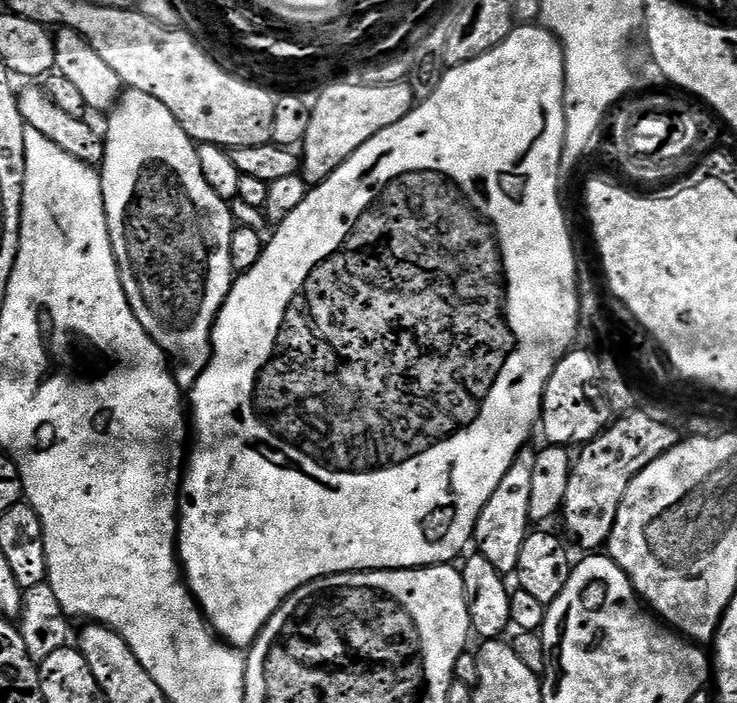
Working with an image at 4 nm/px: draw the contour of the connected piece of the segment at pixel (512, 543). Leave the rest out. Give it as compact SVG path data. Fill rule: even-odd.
M526 446L514 458L510 470L506 470L506 478L498 482L498 490L490 494L490 502L482 506L482 514L478 514L478 522L474 533L474 544L479 555L486 557L498 571L505 574L515 573L518 566L518 554L522 550L522 542L526 542L530 531L530 489L534 479L534 462L537 449Z

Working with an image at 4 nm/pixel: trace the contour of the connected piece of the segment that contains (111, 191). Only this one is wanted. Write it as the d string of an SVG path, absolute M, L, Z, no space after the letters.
M128 88L121 91L120 99L116 101L116 107L107 113L106 120L108 120L108 132L103 133L104 158L98 171L104 195L104 213L108 219L110 242L122 278L122 290L126 290L126 298L130 302L138 322L142 322L142 326L150 334L150 338L154 338L156 345L163 352L168 353L177 365L179 365L178 363L185 364L192 374L199 374L203 372L208 364L208 359L212 356L212 328L216 325L216 315L220 313L220 308L224 304L224 299L228 297L234 279L234 269L230 262L230 238L234 221L232 221L232 212L228 209L231 208L229 201L218 198L218 194L214 194L214 190L210 190L210 182L206 182L206 178L202 175L202 166L198 163L196 141L190 139L186 130L182 130L178 118L174 118L174 114L170 114L170 110L166 110L166 106L162 106L162 102L158 102L158 98L137 88Z

